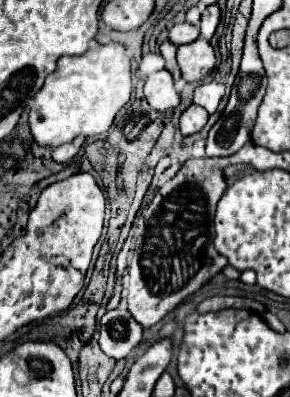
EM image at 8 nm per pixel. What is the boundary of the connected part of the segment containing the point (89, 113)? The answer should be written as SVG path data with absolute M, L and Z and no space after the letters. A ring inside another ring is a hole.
M108 43L100 45L98 49L88 49L84 55L78 57L60 57L58 71L46 77L44 87L36 93L34 105L30 109L30 129L34 141L38 141L38 145L58 147L70 143L76 135L86 137L104 135L110 129L116 113L130 101L130 97L132 97L132 69L130 69L130 55L124 45Z

